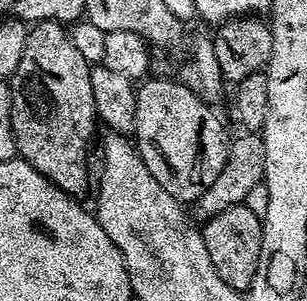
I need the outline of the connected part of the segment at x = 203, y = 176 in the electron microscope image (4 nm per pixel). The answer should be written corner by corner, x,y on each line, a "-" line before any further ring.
148,77
137,86
134,101
134,146
142,157
150,177
179,199
192,205
210,189
210,184
226,165
230,135
224,132
224,123
213,108
199,99
184,83
172,79

